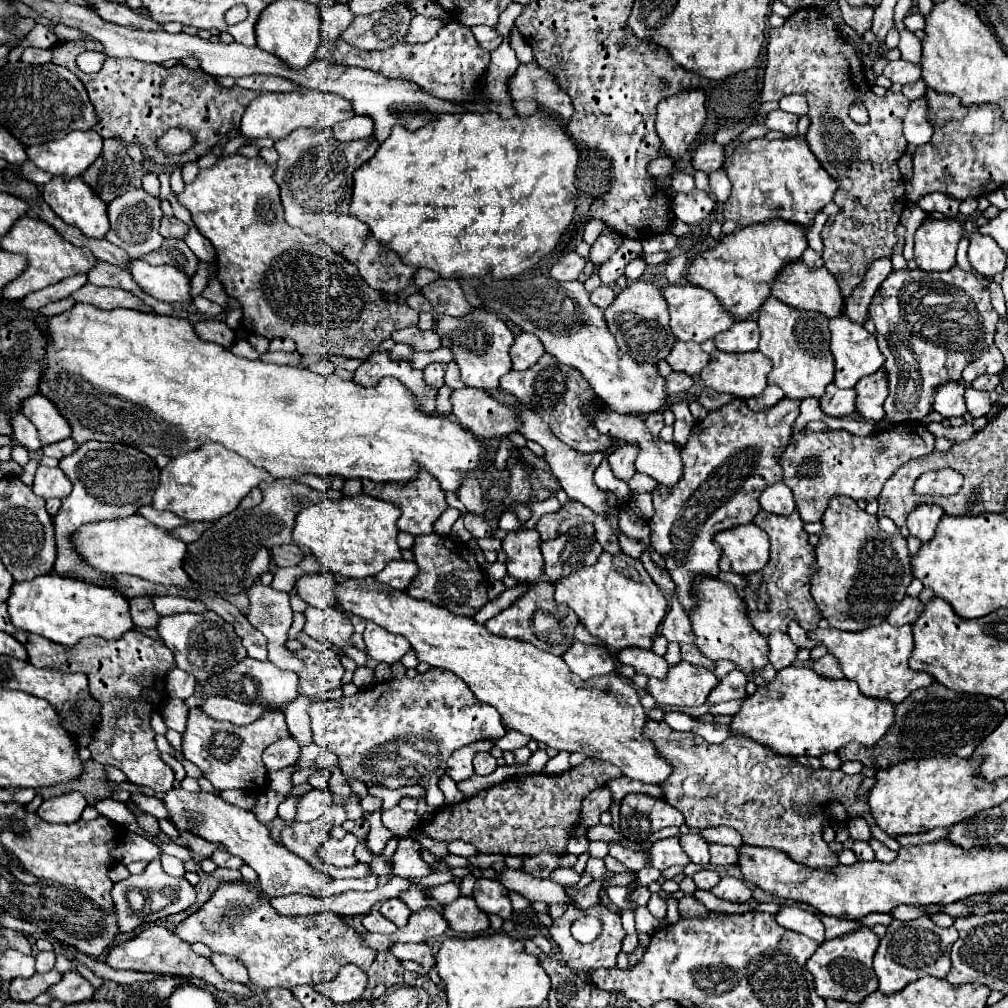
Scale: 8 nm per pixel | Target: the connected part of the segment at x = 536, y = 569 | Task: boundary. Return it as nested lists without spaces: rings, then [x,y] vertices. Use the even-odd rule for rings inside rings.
[[[516,530],[508,532],[502,540],[502,550],[506,552],[508,560],[508,576],[516,578],[518,582],[532,584],[534,580],[540,580],[544,560],[540,552],[540,536],[538,530]]]

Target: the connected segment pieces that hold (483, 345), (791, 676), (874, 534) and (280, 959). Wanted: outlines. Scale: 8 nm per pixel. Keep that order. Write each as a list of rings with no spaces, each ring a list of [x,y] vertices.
[[[476,310],[470,316],[436,316],[436,332],[442,336],[444,344],[454,350],[454,360],[460,366],[460,376],[464,386],[474,388],[498,388],[500,378],[512,370],[512,360],[508,348],[512,346],[512,332],[510,328],[496,316],[484,310]]]
[[[788,666],[778,672],[776,680],[772,680],[768,686],[760,686],[756,694],[742,704],[742,710],[732,718],[730,730],[766,744],[782,756],[822,756],[826,752],[838,752],[848,742],[874,746],[894,724],[894,708],[896,706],[888,700],[864,696],[858,684],[852,680],[830,680],[808,666]]]
[[[846,496],[830,500],[822,524],[824,530],[816,546],[818,570],[810,588],[822,616],[832,628],[850,632],[882,624],[914,580],[906,538],[902,534],[884,534],[878,528],[876,516],[868,516]]]
[[[248,882],[220,884],[220,888],[212,894],[212,898],[198,912],[194,912],[186,920],[182,920],[174,932],[186,942],[204,942],[212,952],[236,956],[248,968],[250,982],[262,990],[274,988],[274,986],[290,990],[300,984],[318,986],[320,982],[332,980],[338,974],[340,966],[344,966],[344,964],[356,964],[362,970],[368,970],[370,964],[374,962],[376,952],[360,940],[356,930],[352,930],[342,920],[342,916],[338,916],[334,912],[320,912],[320,914],[310,914],[310,916],[280,916],[268,904],[268,900],[270,898],[266,894],[258,896],[248,886]]]

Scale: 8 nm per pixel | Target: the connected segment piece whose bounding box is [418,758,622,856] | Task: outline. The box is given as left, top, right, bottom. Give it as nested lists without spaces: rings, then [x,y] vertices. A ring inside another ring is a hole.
[[[584,760],[580,766],[570,768],[564,774],[550,776],[550,774],[528,774],[528,776],[514,776],[504,780],[498,786],[486,788],[472,798],[464,798],[458,804],[440,806],[430,820],[422,820],[418,824],[418,832],[432,840],[464,840],[478,848],[482,854],[504,854],[504,856],[536,856],[540,852],[550,854],[564,854],[572,830],[580,824],[580,810],[582,800],[596,788],[606,786],[610,780],[620,778],[622,770],[614,768],[614,764],[606,764],[604,760]]]

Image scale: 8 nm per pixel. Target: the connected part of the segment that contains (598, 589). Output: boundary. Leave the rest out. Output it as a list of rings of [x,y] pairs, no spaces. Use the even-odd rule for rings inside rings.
[[[604,552],[594,566],[586,566],[572,576],[562,578],[554,586],[554,600],[568,604],[586,630],[606,644],[606,650],[612,656],[628,646],[646,650],[652,648],[660,622],[666,614],[666,598],[640,560],[630,560],[624,552]]]

